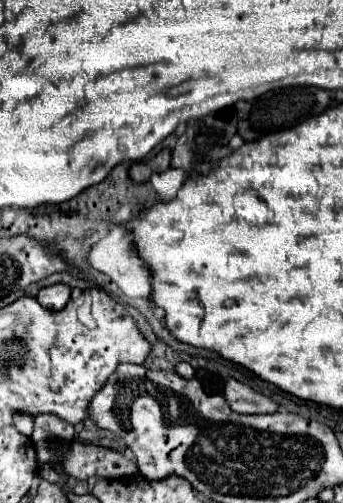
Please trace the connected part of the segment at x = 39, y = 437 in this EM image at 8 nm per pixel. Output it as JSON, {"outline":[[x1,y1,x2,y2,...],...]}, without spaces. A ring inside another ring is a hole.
{"outline":[[45,413,45,415,37,415,35,417,35,429,33,429,33,435,31,435,31,441,35,443,35,449,37,449,37,459,39,459,39,465,41,463,51,463,55,465,55,459,51,459,51,453,47,451,45,443,47,439,55,437,63,443,69,443,75,435,75,429,71,423,67,423,65,419,59,419,57,415,51,415,51,413]]}

